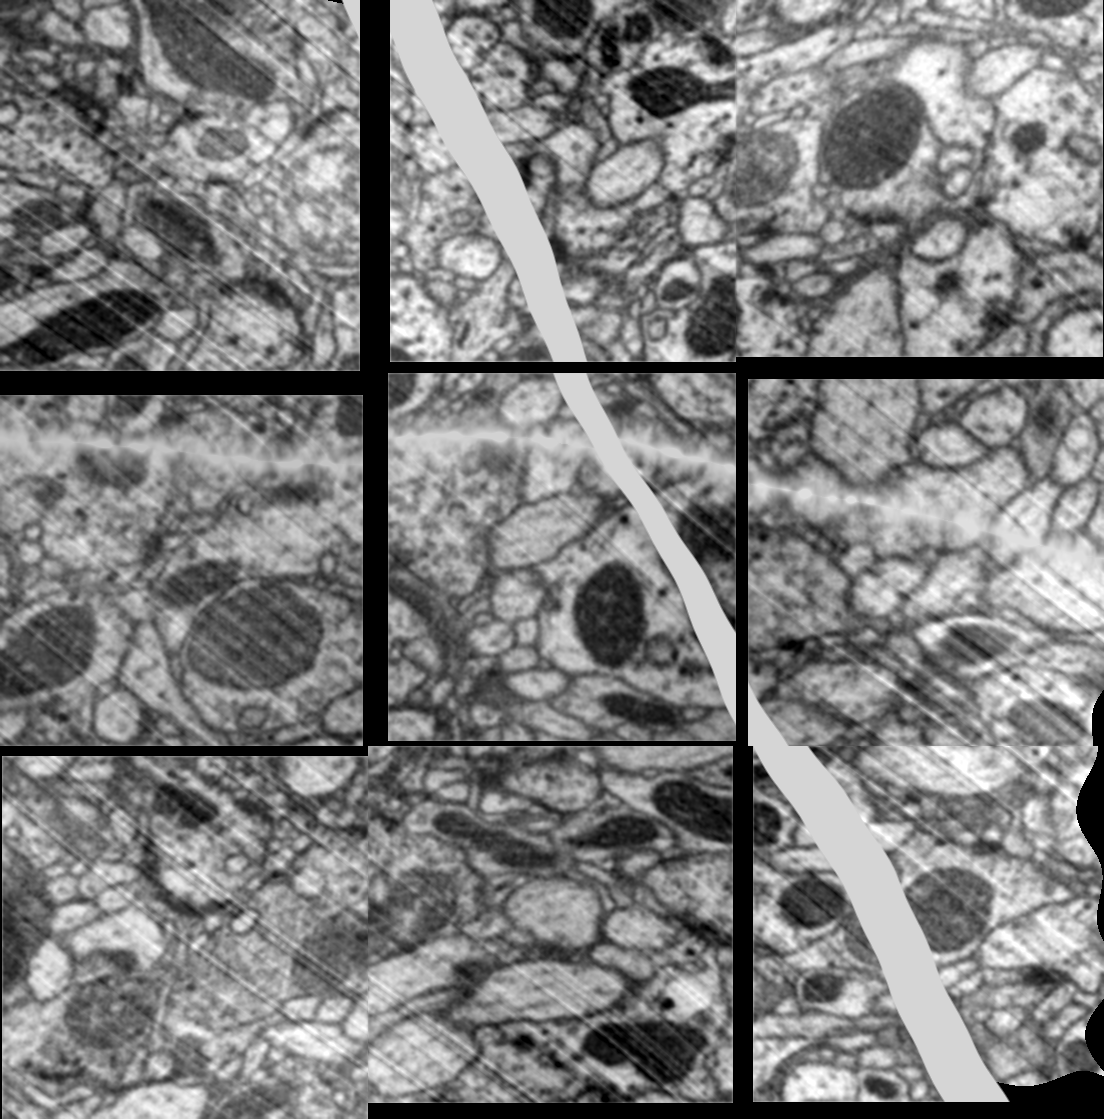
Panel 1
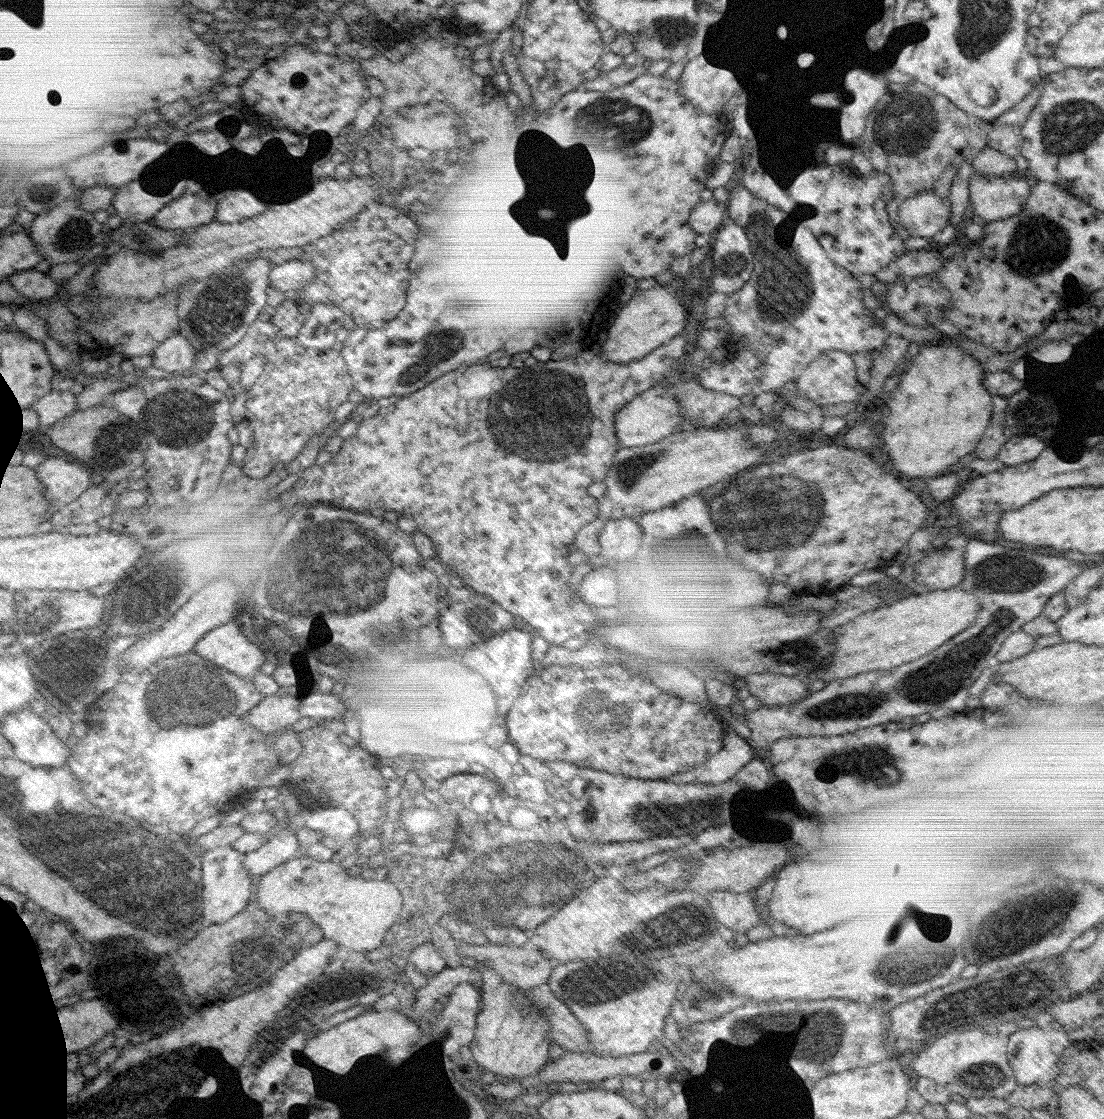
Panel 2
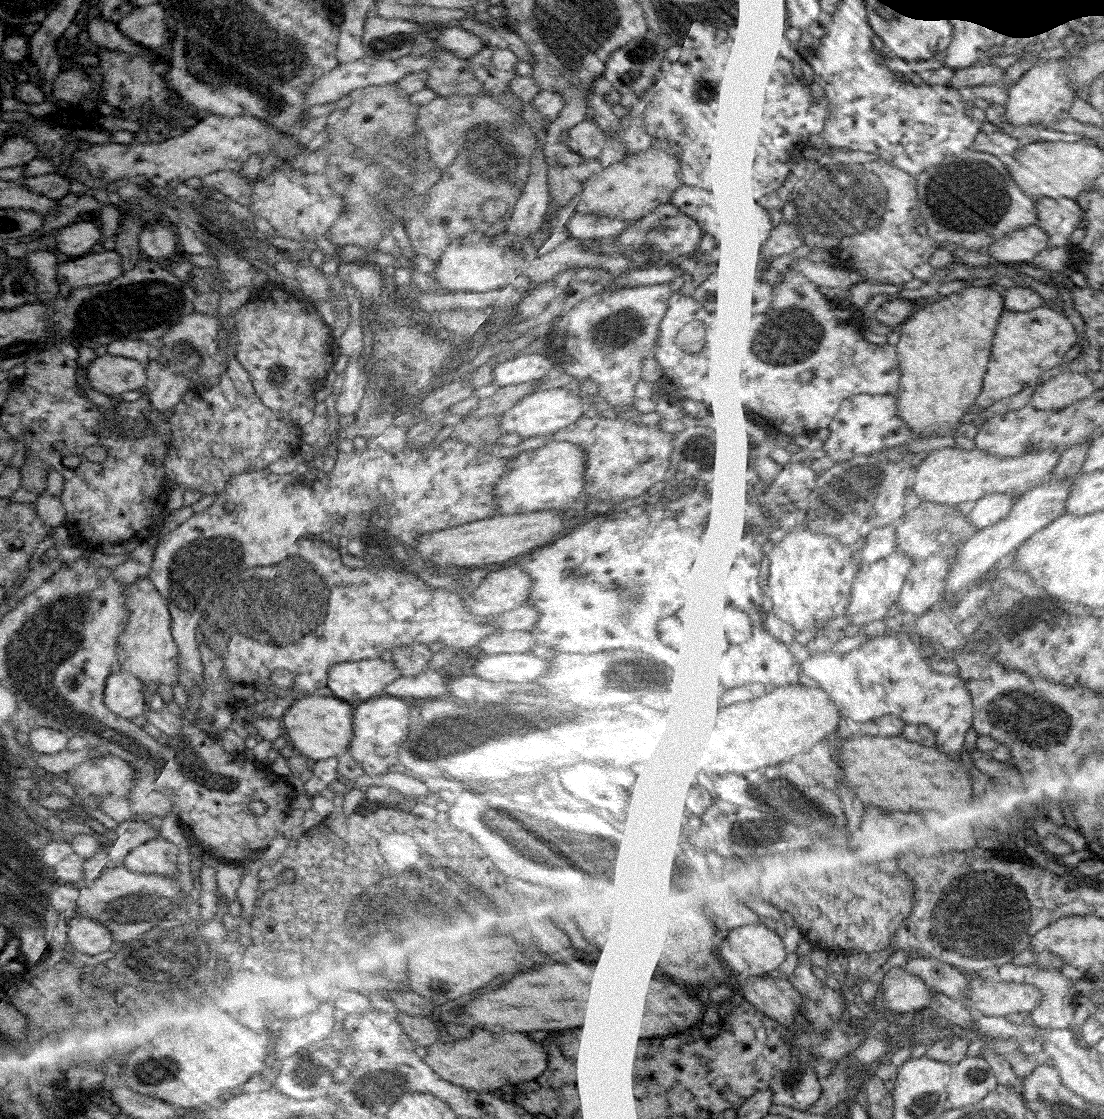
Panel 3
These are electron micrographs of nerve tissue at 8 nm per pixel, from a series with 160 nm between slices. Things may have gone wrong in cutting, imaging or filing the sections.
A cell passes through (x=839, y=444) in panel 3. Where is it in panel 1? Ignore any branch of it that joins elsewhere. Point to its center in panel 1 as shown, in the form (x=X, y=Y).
(x=791, y=442)

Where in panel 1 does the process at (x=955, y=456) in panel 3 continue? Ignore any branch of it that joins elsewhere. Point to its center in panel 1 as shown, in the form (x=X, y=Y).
(x=916, y=495)

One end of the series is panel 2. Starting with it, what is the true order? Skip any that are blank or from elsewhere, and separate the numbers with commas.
2, 1, 3

